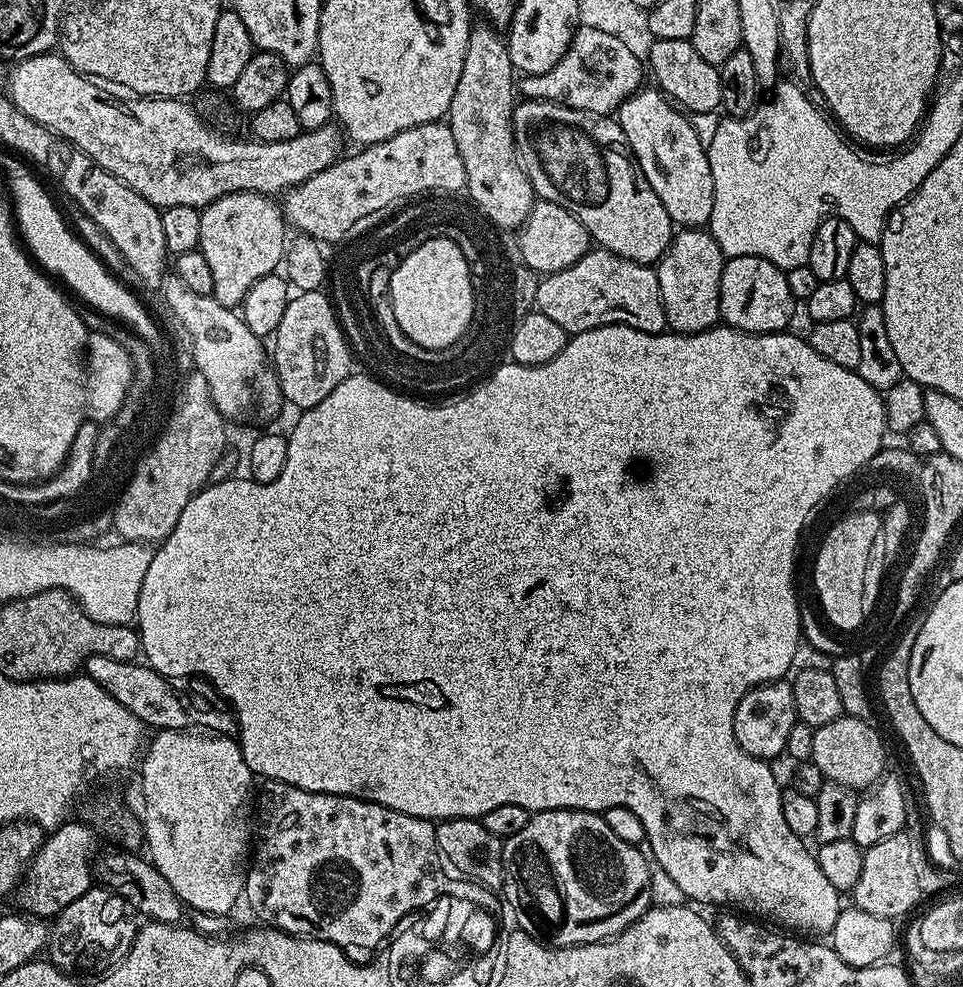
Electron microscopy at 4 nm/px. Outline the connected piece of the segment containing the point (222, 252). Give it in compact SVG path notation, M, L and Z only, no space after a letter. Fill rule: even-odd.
M235 192L218 198L213 204L207 204L202 209L202 238L200 239L199 252L206 258L214 273L214 290L212 295L222 306L236 310L246 298L246 290L258 282L258 278L266 278L266 274L277 271L285 258L286 239L284 228L286 221L281 205L276 204L271 195L262 192Z

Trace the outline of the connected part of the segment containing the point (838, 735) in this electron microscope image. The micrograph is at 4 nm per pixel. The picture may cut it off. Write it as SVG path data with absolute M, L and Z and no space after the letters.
M843 715L834 722L827 723L814 730L814 743L811 750L811 763L814 763L823 772L827 781L837 782L851 790L866 790L877 783L885 773L884 764L886 754L879 734L868 724L863 717Z

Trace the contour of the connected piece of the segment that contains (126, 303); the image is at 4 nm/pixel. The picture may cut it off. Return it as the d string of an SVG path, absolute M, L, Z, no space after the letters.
M19 159L16 160L8 164L8 184L12 187L10 204L14 209L14 220L18 225L19 235L31 259L57 281L65 280L69 288L67 291L77 301L85 300L84 304L93 312L99 312L130 328L133 334L146 342L156 358L162 358L164 355L167 357L170 344L164 341L163 330L165 329L148 311L145 301L143 299L140 301L122 281L115 280L108 273L107 266L68 229L63 214L56 209L56 204L48 197L47 190L28 173L29 165Z

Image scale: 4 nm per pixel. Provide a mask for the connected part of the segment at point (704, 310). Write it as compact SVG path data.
M680 228L673 235L664 257L655 265L658 290L662 294L662 306L671 331L682 332L685 336L689 336L707 328L717 327L720 320L720 283L725 259L725 254L716 239L704 228Z

